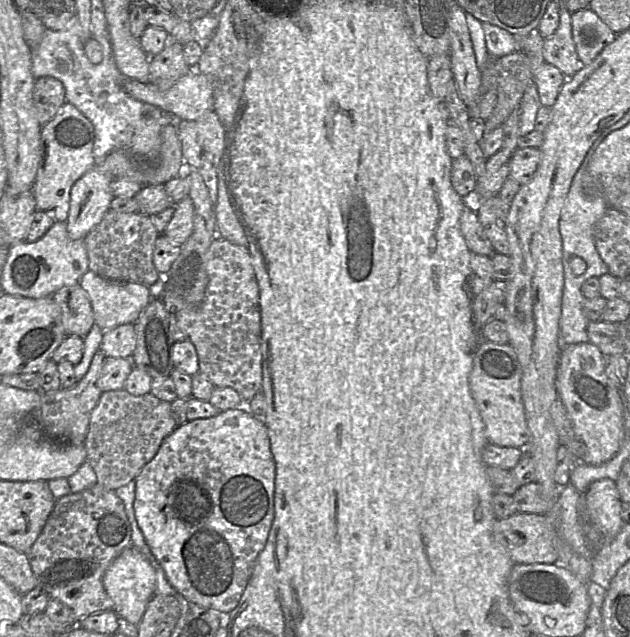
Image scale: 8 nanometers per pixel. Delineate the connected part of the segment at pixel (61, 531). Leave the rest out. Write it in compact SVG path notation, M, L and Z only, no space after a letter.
M98 483L94 486L83 490L77 493L70 493L59 499L56 499L55 506L49 515L46 524L38 536L37 540L31 547L30 551L27 554L32 572L37 580L37 586L43 589L50 599L59 600L65 605L67 605L74 613L77 620L80 620L86 616L103 612L103 611L113 611L113 602L110 597L107 595L104 585L103 585L103 576L112 563L112 561L127 547L132 545L131 543L132 530L130 523L128 521L127 515L124 510L124 504L122 500L115 494L114 491L107 490L103 488Z

